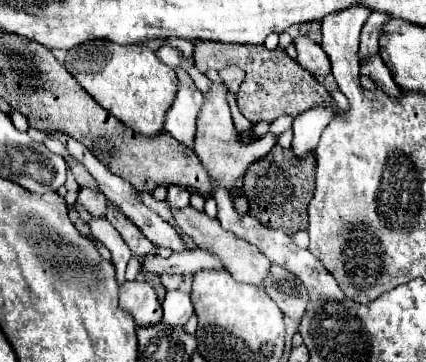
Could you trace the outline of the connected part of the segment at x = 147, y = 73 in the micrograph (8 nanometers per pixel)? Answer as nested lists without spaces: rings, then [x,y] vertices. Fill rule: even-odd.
[[[92,40],[66,52],[66,70],[78,84],[114,118],[142,136],[156,136],[164,130],[164,116],[178,92],[178,78],[144,44],[120,46],[110,40]]]

